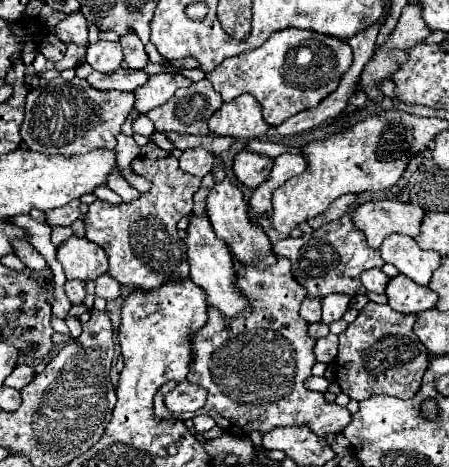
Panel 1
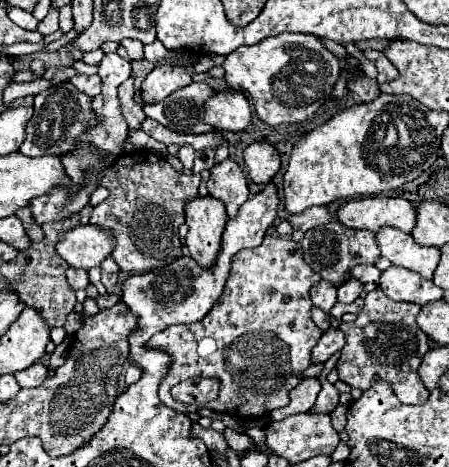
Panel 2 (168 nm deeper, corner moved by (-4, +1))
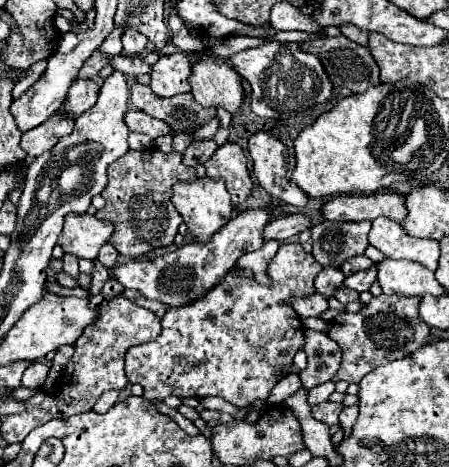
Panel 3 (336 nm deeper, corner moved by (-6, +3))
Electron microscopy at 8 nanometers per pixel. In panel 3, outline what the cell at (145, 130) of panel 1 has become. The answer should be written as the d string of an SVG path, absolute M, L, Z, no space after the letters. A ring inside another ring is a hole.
M129 133L129 149L149 149L153 147L153 139L143 133Z

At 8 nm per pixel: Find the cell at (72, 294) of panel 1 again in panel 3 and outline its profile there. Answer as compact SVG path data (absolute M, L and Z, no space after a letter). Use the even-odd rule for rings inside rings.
M65 253L65 255L61 257L61 261L63 261L63 271L65 271L67 275L71 275L71 277L77 277L77 275L79 275L77 257L71 257L71 253Z

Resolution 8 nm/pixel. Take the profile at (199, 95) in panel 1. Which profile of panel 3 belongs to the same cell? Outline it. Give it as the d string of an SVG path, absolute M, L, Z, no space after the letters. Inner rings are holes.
M135 83L131 87L131 103L147 115L165 121L179 133L191 133L197 125L207 123L217 115L215 109L207 109L195 101L191 93L175 97L157 97L149 85Z

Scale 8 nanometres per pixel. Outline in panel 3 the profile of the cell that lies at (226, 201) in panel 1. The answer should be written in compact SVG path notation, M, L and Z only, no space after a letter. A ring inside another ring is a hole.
M227 141L225 145L217 147L205 167L211 179L223 179L227 183L227 191L231 193L231 201L235 205L243 203L247 195L251 195L253 183L247 171L247 157L239 145Z

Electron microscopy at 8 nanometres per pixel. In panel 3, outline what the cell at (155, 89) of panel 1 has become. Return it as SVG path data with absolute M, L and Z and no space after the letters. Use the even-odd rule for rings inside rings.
M185 53L163 55L151 73L151 89L159 97L173 97L179 93L191 91L189 85L191 75L191 61Z

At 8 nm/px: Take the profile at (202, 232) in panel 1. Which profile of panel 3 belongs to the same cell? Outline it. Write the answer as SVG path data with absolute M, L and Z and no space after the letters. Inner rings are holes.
M195 179L189 183L175 183L173 185L173 195L171 195L171 203L175 205L175 209L181 213L185 225L189 227L189 233L197 239L197 241L209 241L211 235L215 231L219 231L229 219L231 219L231 199L229 199L229 191L225 189L223 179Z

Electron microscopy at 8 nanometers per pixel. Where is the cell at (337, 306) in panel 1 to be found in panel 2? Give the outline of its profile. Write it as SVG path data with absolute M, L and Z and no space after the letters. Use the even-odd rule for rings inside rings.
M349 279L337 289L337 301L343 305L351 305L361 295L361 291L363 291L363 285L357 279Z

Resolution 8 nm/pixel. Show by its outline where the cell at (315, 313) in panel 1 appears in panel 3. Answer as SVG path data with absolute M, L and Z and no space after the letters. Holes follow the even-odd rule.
M323 267L321 273L317 275L315 279L315 289L325 295L325 297L331 297L335 295L335 291L343 285L343 271L341 269L335 269L335 267Z

